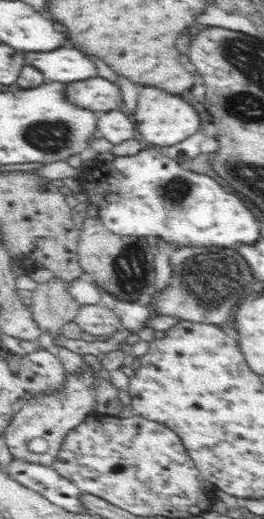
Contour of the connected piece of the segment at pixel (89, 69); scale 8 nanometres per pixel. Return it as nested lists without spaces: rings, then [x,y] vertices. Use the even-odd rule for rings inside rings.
[[[58,48],[48,52],[21,52],[25,64],[32,65],[44,73],[47,81],[61,83],[80,82],[98,76],[98,70],[86,54],[74,48]]]

